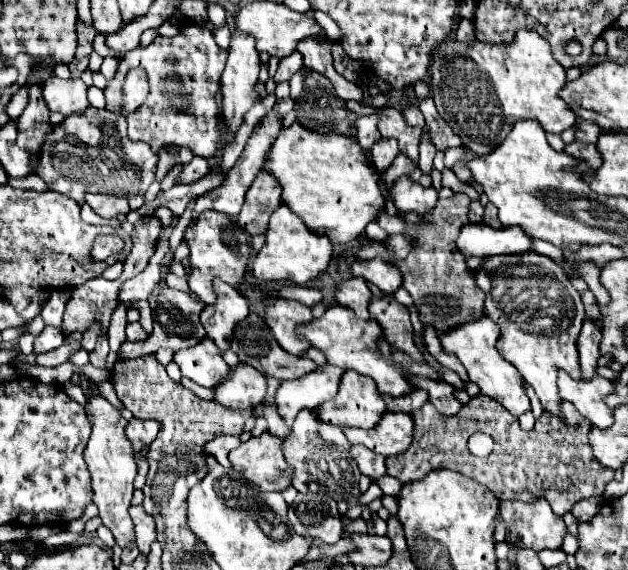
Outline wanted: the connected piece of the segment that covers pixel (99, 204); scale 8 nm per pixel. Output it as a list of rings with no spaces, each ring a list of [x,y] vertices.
[[[88,194],[86,202],[102,218],[122,218],[130,210],[126,198],[112,196],[112,194]]]

